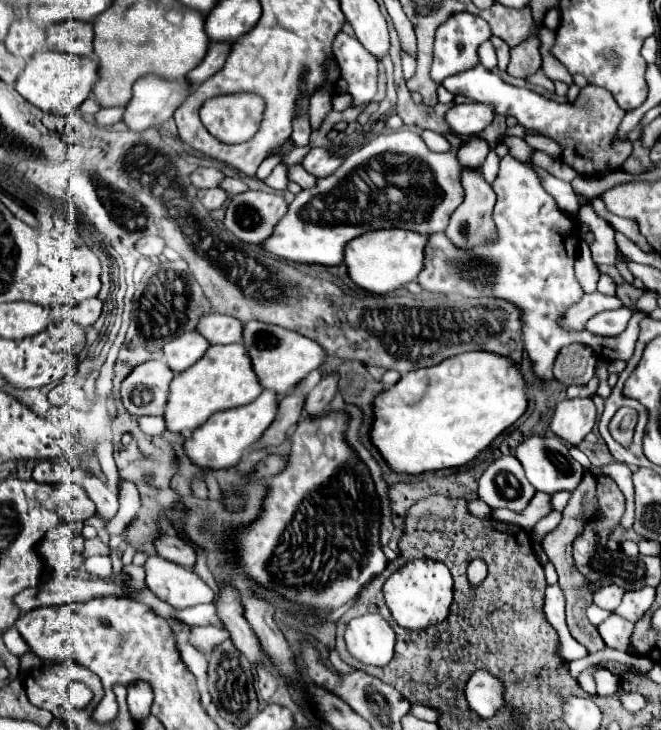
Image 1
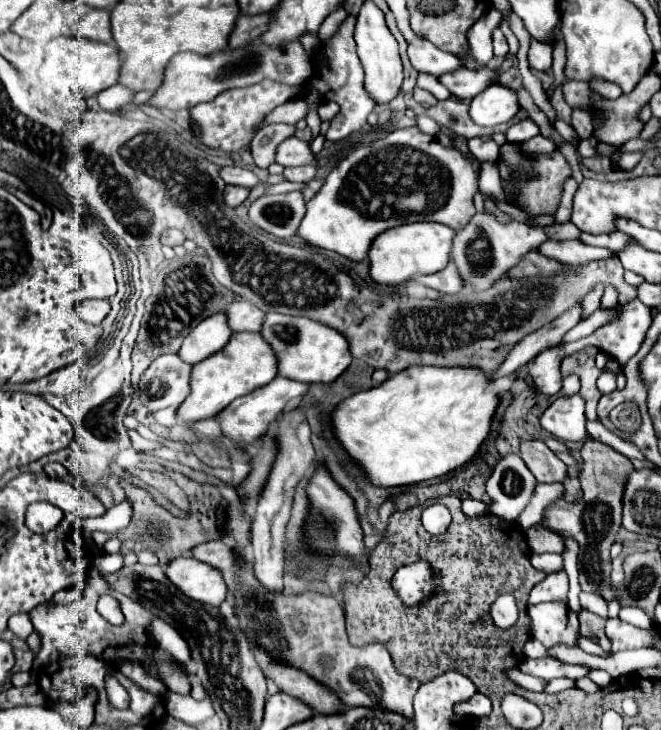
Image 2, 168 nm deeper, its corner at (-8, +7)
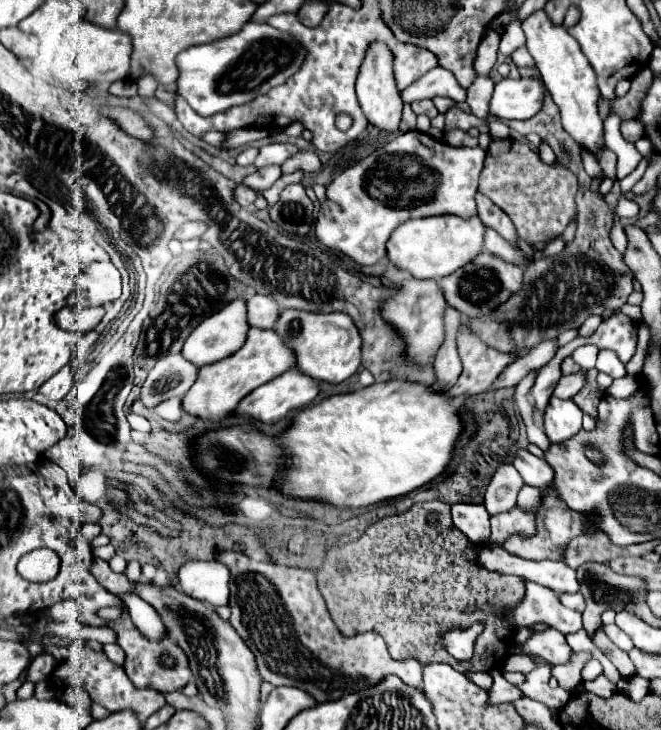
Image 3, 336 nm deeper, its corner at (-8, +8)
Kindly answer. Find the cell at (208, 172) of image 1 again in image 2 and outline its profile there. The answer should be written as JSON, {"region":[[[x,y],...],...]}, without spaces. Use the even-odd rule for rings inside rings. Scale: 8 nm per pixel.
{"region":[[[223,167],[221,177],[223,177],[225,183],[241,185],[241,187],[247,187],[247,189],[253,189],[255,185],[261,183],[261,179],[253,171],[243,169],[243,167]]]}

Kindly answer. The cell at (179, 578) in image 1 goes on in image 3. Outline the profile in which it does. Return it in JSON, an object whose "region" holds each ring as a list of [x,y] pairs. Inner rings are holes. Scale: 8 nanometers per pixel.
{"region":[[[217,560],[185,562],[179,568],[181,590],[197,600],[223,606],[229,600],[229,568]]]}

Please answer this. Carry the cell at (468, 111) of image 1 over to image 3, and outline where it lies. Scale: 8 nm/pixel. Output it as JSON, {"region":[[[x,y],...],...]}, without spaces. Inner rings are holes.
{"region":[[[503,78],[495,84],[495,92],[489,102],[489,114],[503,120],[527,120],[533,118],[543,102],[543,86],[535,78]]]}

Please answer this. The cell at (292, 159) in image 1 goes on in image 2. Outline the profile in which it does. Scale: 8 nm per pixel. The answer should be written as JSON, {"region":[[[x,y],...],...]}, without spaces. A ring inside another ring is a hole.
{"region":[[[269,125],[269,127],[263,127],[255,135],[255,139],[251,141],[251,157],[253,157],[255,165],[267,169],[273,163],[277,143],[281,143],[281,139],[291,137],[293,133],[295,133],[293,125]]]}

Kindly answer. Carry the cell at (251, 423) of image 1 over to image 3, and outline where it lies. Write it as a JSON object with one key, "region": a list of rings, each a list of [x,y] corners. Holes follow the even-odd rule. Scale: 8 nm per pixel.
{"region":[[[287,370],[283,372],[281,376],[273,378],[271,382],[255,388],[253,392],[249,392],[237,406],[235,414],[239,416],[249,416],[251,420],[255,422],[261,422],[261,424],[275,424],[279,420],[283,420],[289,412],[295,412],[295,410],[301,410],[305,406],[309,406],[319,394],[319,382],[301,374],[299,370]]]}

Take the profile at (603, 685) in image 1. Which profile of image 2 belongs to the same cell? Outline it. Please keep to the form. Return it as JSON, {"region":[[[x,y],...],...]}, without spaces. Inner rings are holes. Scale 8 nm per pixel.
{"region":[[[545,657],[545,659],[525,659],[519,669],[525,673],[525,675],[533,675],[537,679],[543,679],[545,683],[549,683],[551,679],[557,679],[557,677],[569,677],[569,679],[581,679],[587,675],[589,667],[573,667],[573,665],[567,665],[567,663],[561,663],[553,657]]]}

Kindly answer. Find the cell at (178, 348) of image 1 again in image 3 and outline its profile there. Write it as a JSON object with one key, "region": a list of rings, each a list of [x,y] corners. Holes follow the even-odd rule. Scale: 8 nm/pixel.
{"region":[[[241,298],[233,300],[229,306],[225,306],[225,310],[219,310],[217,314],[205,318],[205,322],[201,322],[201,326],[197,326],[197,330],[193,330],[193,334],[189,334],[189,338],[183,344],[183,356],[199,368],[205,364],[219,362],[221,358],[235,354],[235,350],[239,350],[243,346],[247,330],[249,330],[249,324],[247,324],[245,300],[241,300]]]}

